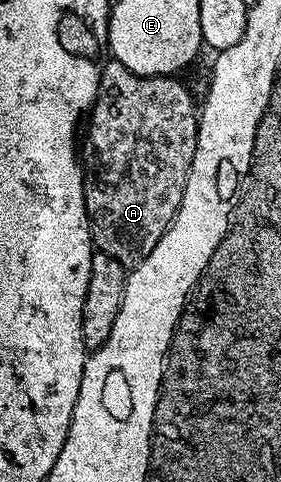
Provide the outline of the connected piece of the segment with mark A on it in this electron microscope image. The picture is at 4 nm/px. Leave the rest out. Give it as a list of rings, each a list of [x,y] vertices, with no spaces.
[[[112,58],[104,61],[97,101],[87,116],[89,133],[83,136],[85,209],[94,249],[111,254],[126,270],[138,268],[155,250],[159,238],[177,216],[197,149],[199,104],[177,76],[140,76]]]

